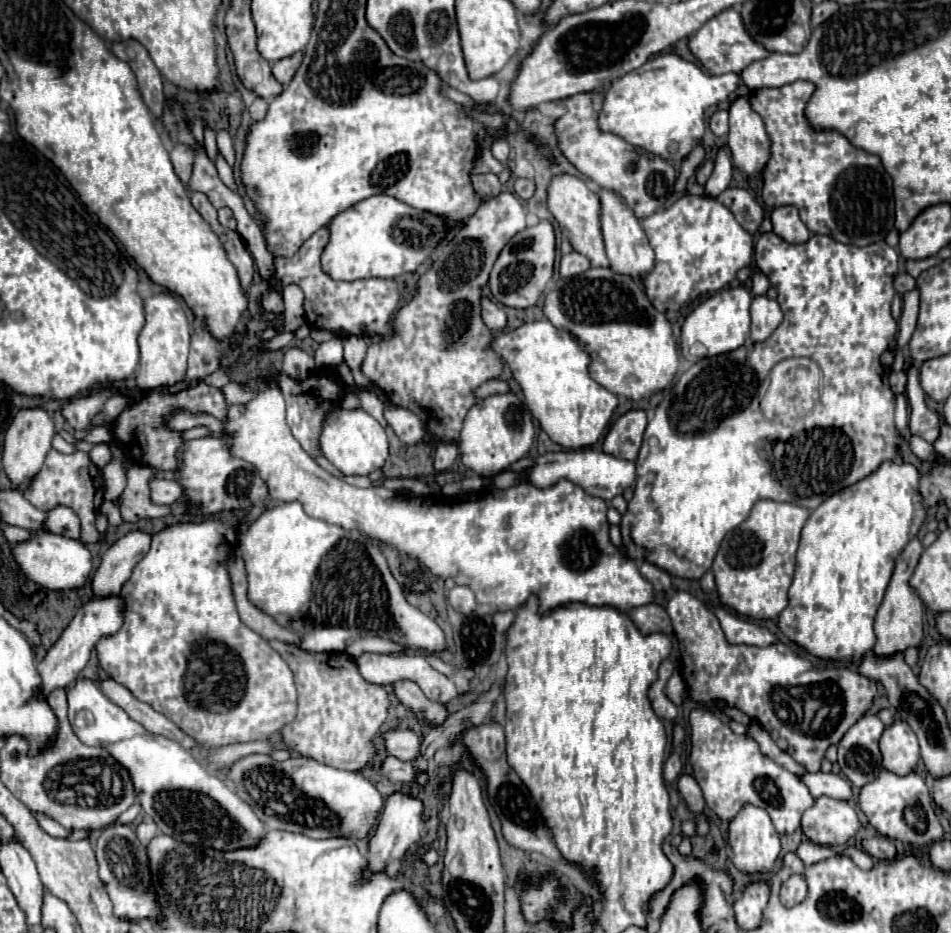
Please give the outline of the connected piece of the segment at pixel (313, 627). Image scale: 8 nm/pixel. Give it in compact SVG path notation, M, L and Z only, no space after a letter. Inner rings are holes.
M298 501L280 503L264 511L256 519L248 533L238 537L246 573L248 573L248 597L264 613L272 615L280 625L296 631L302 637L300 647L312 653L342 653L344 645L362 635L386 637L392 641L408 643L410 647L426 653L438 653L446 649L444 633L434 619L412 607L400 583L392 577L384 553L378 545L358 529L342 529L328 525L326 521L312 519Z

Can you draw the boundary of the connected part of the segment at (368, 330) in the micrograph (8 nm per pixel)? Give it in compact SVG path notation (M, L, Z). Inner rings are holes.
M322 227L318 229L308 241L302 243L302 247L292 257L274 257L274 279L282 285L298 285L304 291L304 315L308 317L308 325L312 329L330 329L336 331L342 337L348 335L388 335L392 331L392 321L396 311L400 309L400 303L406 295L406 283L398 283L396 279L358 279L358 281L334 281L328 273L320 267L320 255L330 239L330 229Z

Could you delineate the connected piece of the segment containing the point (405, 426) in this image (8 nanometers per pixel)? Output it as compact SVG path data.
M386 403L384 417L386 417L388 425L396 431L396 435L400 437L400 441L404 441L408 445L418 443L422 439L424 431L426 431L424 425L422 425L422 421L414 413L410 413L408 409L402 409L402 407L390 409L388 403Z

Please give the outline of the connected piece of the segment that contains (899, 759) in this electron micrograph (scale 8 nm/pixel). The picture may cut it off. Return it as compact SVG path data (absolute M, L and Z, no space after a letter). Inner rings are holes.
M896 719L892 725L884 729L880 753L882 765L892 773L906 775L916 769L916 763L920 759L918 739L906 721Z

